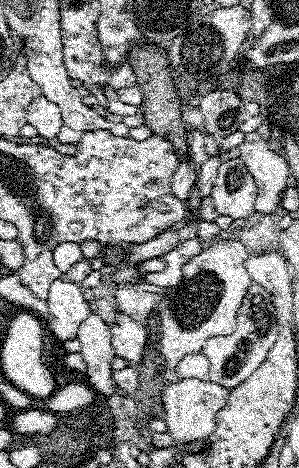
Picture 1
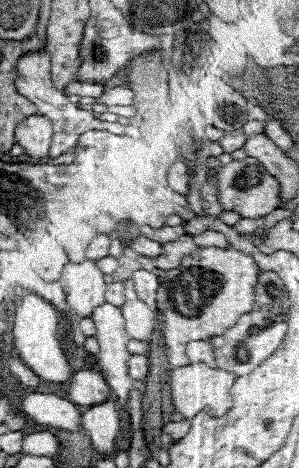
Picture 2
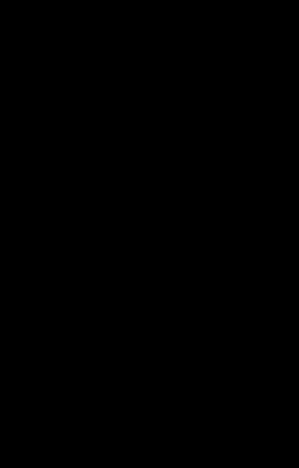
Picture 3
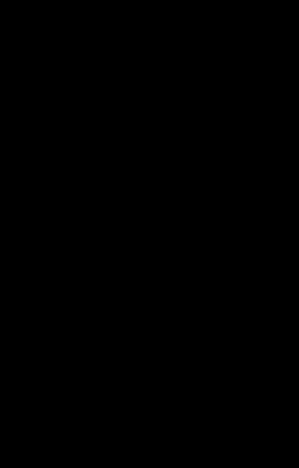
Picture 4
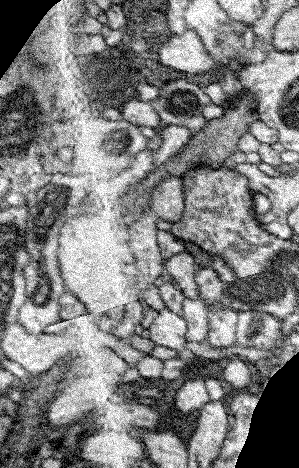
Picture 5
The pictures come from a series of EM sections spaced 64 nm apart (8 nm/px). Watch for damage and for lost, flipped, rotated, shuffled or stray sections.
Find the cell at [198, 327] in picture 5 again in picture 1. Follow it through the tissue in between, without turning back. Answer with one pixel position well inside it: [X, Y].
[64, 256]

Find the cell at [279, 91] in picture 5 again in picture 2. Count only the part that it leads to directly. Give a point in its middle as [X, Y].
[107, 45]

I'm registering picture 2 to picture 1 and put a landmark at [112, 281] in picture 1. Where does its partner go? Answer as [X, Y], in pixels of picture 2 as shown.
[129, 263]

